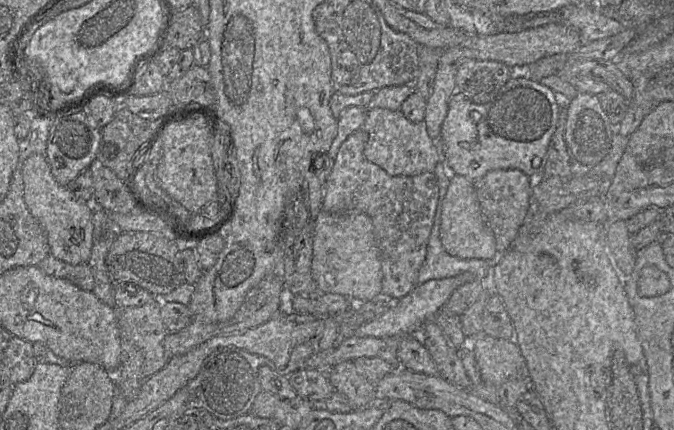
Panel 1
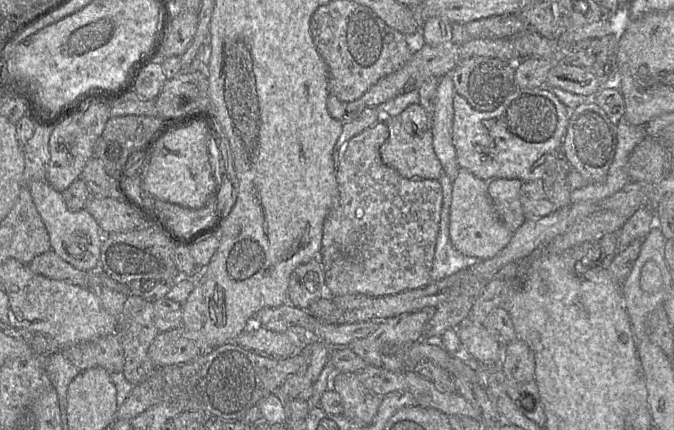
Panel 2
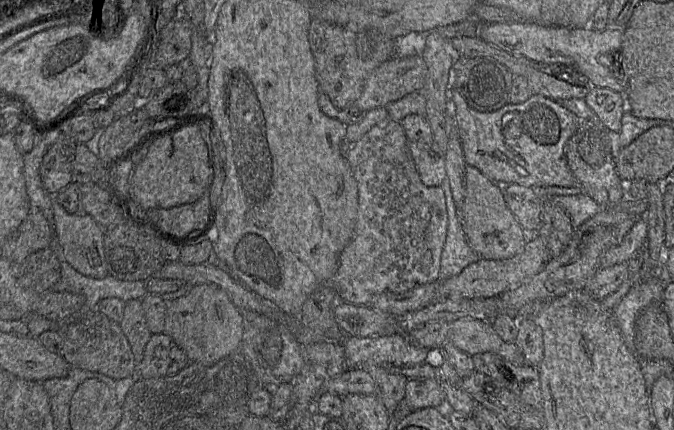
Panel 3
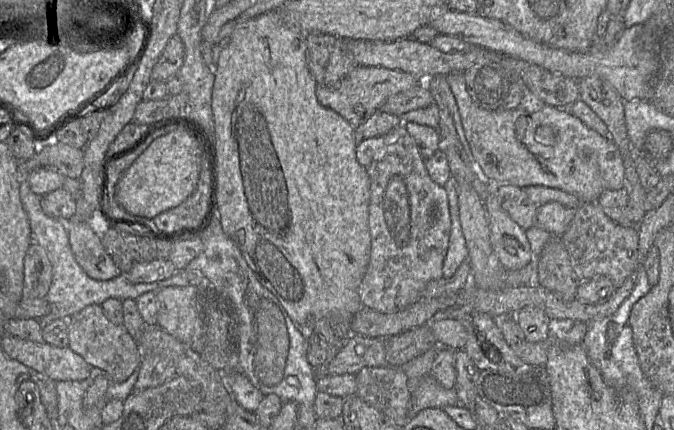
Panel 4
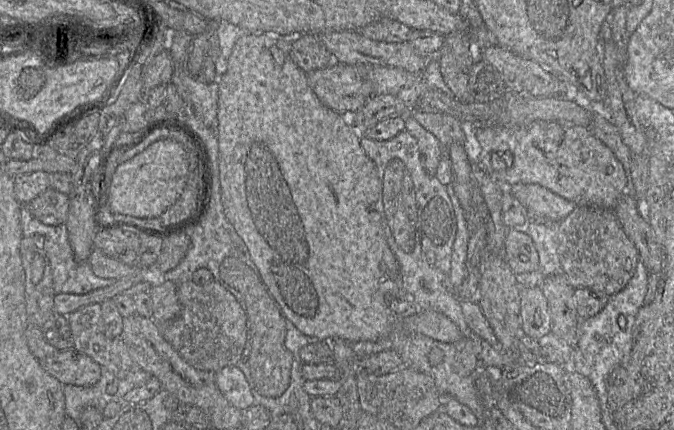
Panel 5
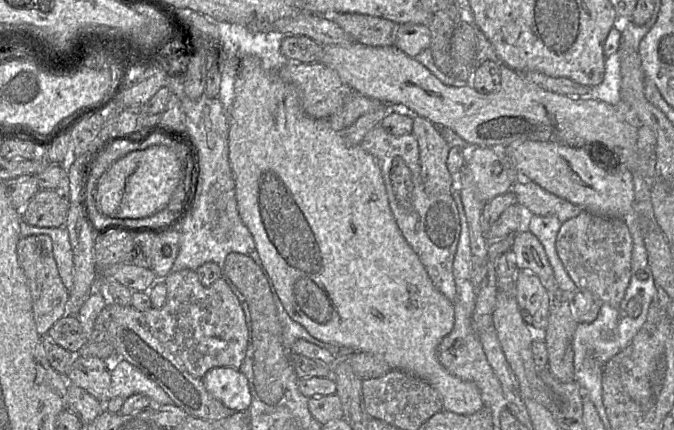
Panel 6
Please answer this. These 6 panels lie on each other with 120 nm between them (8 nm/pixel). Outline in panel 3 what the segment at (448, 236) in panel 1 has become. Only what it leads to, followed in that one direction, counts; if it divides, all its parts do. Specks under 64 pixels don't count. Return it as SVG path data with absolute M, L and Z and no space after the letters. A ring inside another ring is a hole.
M468 164L465 169L465 195L462 206L458 207L458 219L469 245L480 258L506 259L513 257L523 249L528 238L527 232L522 228L506 204L498 184L482 174L479 169Z

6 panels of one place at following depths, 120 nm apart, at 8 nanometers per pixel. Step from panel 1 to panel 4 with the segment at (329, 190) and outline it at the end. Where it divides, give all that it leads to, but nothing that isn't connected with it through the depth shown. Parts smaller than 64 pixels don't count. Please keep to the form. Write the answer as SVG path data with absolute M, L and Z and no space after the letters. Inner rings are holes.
M403 124L394 128L385 135L368 138L357 143L356 157L358 162L365 168L370 178L368 221L371 235L371 251L369 263L359 287L359 295L364 307L386 314L395 313L416 303L421 298L421 292L426 287L428 282L443 278L443 262L447 253L451 232L451 217L448 196L445 187L435 183L429 176L418 145Z

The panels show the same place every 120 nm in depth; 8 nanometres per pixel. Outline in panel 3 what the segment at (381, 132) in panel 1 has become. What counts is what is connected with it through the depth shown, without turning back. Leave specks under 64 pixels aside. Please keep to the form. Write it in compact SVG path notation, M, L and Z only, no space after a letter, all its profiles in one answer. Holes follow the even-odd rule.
M408 140L408 148L423 184L428 187L441 185L447 174L445 169L445 152L440 150L438 144L434 140L431 144Z

